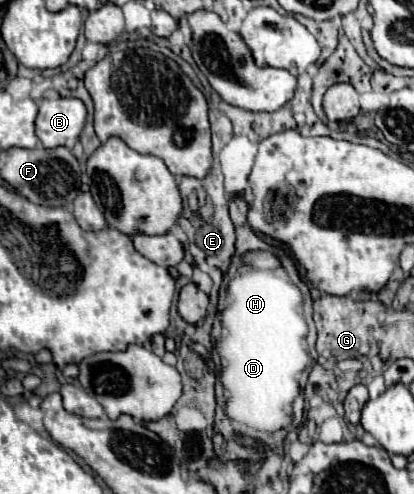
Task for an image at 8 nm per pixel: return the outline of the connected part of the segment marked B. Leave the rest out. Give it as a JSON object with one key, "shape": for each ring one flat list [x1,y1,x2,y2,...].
{"shape":[[43,99,39,101,39,115,35,121,35,133,41,141,43,147,67,147,71,149,75,145,75,141,79,139,79,133,85,125,85,117,87,117,87,109,79,99]]}

